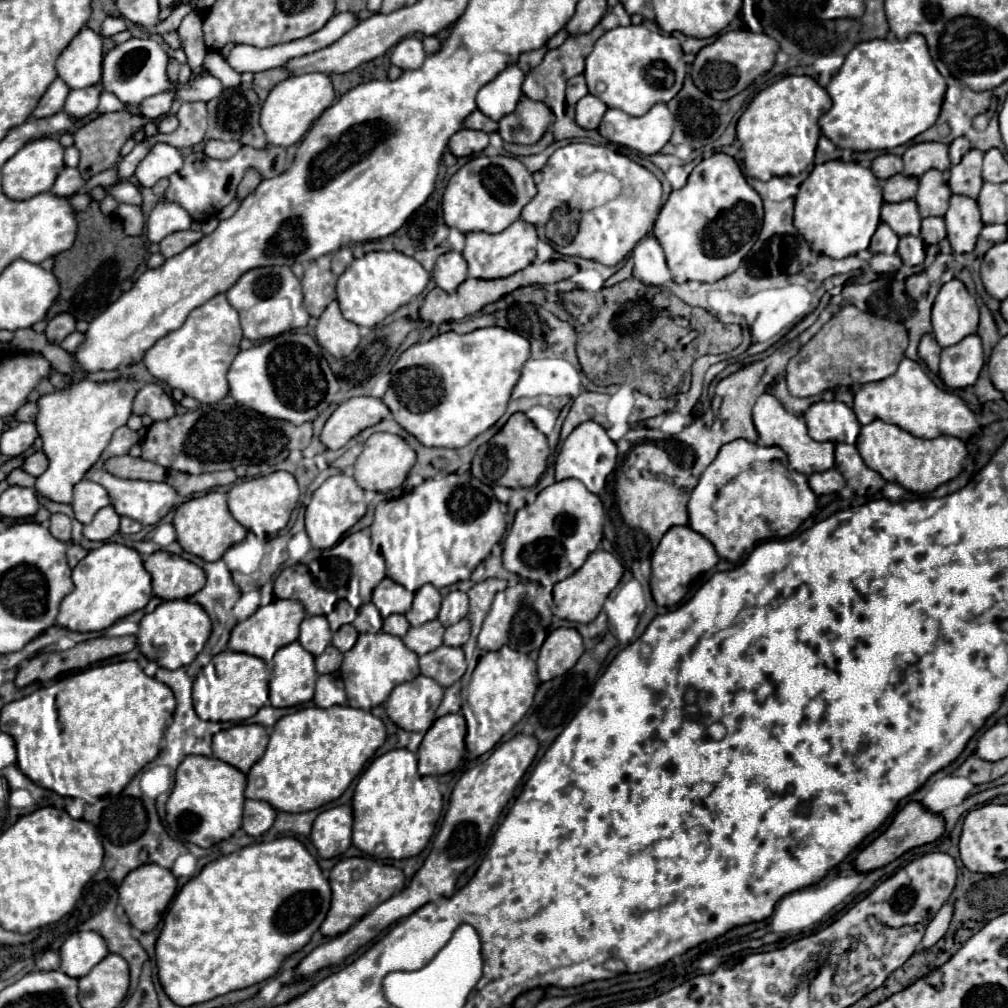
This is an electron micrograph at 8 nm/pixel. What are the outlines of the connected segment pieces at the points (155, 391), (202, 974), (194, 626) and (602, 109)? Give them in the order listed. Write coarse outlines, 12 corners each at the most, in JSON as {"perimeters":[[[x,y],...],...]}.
{"perimeters":[[[145,384],[133,414],[153,420],[175,416],[175,402],[159,384]],[[291,836],[209,862],[155,944],[165,994],[277,974],[331,888]],[[161,602],[137,646],[161,668],[197,658],[211,620],[199,604]],[[597,96],[579,100],[577,124],[595,130],[607,106]]]}

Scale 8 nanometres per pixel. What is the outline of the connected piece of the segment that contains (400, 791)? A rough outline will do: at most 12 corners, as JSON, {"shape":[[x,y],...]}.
{"shape":[[405,748],[375,758],[353,794],[353,844],[417,856],[443,798]]}

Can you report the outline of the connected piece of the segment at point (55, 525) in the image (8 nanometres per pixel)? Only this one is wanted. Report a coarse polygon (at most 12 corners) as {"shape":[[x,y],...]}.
{"shape":[[53,514],[49,532],[57,540],[71,540],[71,520]]}

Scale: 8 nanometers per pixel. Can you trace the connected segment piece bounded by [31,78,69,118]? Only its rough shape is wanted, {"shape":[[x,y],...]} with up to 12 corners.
{"shape":[[55,78],[33,110],[33,118],[63,110],[67,84]]}

